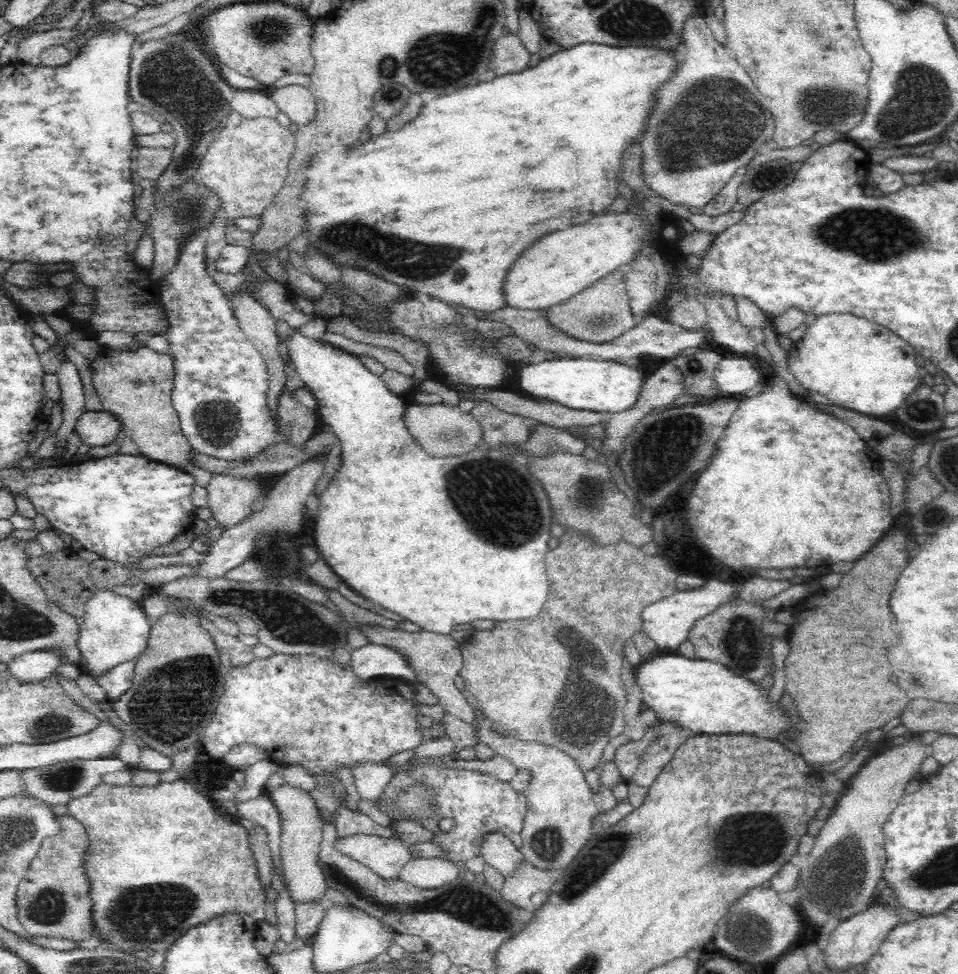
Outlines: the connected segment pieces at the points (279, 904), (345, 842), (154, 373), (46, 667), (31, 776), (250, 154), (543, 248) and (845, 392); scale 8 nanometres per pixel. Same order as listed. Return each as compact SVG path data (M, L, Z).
M273 868L271 888L278 892L278 898L274 903L277 922L275 928L280 933L280 937L287 944L294 941L295 938L295 902L291 899L289 892L284 888L280 880L278 868Z
M378 834L337 836L334 846L387 880L398 880L398 871L412 858L410 844L404 843L395 834L392 838Z
M147 345L135 351L107 349L90 361L90 370L103 410L119 419L121 428L137 444L140 454L152 461L171 464L191 474L198 485L206 487L212 471L200 467L194 457L196 449L184 435L180 415L172 405L174 357L169 352L155 352Z
M37 651L16 656L7 662L6 668L18 682L29 683L54 674L61 664L62 661L56 653Z
M118 757L81 759L73 758L62 762L55 762L39 767L25 768L19 770L18 774L21 783L26 788L28 794L36 795L44 801L53 804L68 804L74 798L86 796L93 788L102 784L102 776L105 774L130 768Z
M258 116L258 118L242 118L240 124L229 124L222 127L208 144L208 150L199 160L198 174L208 187L216 189L222 197L222 210L216 214L214 224L206 230L208 271L217 273L215 261L222 248L227 246L225 220L230 217L253 216L258 218L272 202L280 189L286 188L289 177L289 164L294 154L294 127L282 126L277 118Z
M613 211L594 218L592 222L586 222L584 226L578 228L568 228L568 230L558 230L552 232L548 236L544 236L542 240L534 242L530 248L526 248L516 262L510 266L510 270L505 274L501 293L504 297L506 307L514 307L518 309L547 309L551 306L562 304L568 298L576 296L582 290L586 290L588 286L592 286L598 279L605 277L607 274L614 272L622 265L628 265L634 259L636 252L640 251L643 240L647 237L647 222L643 218L638 218L632 213L618 213Z
M830 313L816 316L814 322L805 328L804 336L788 351L788 368L796 380L826 397L832 404L852 408L870 417L892 414L920 384L918 362L914 347L868 317L852 313Z

